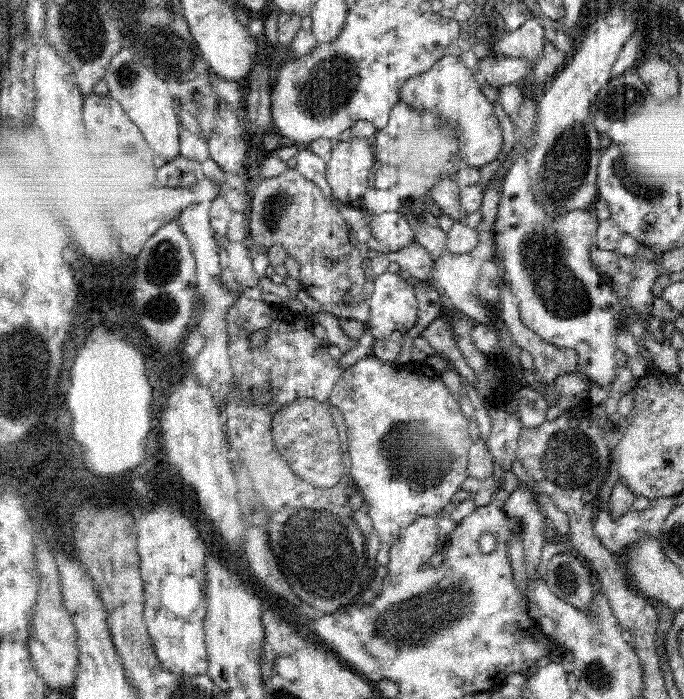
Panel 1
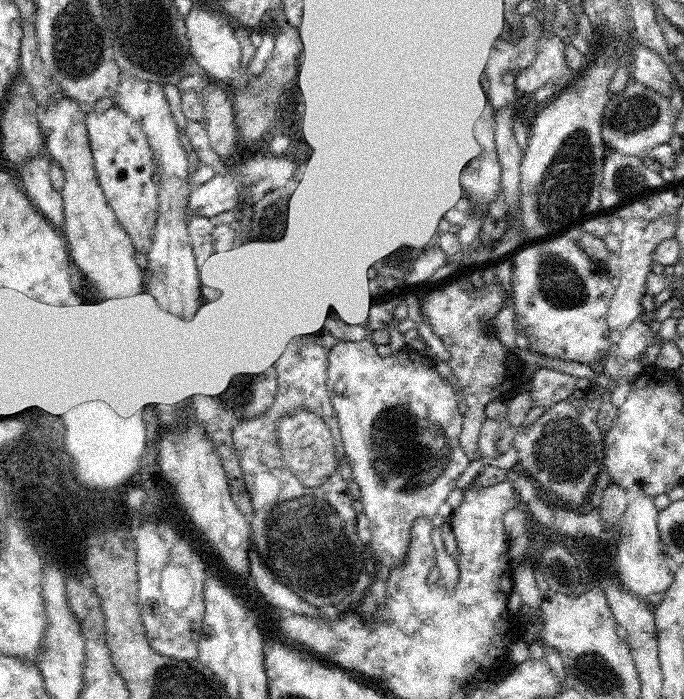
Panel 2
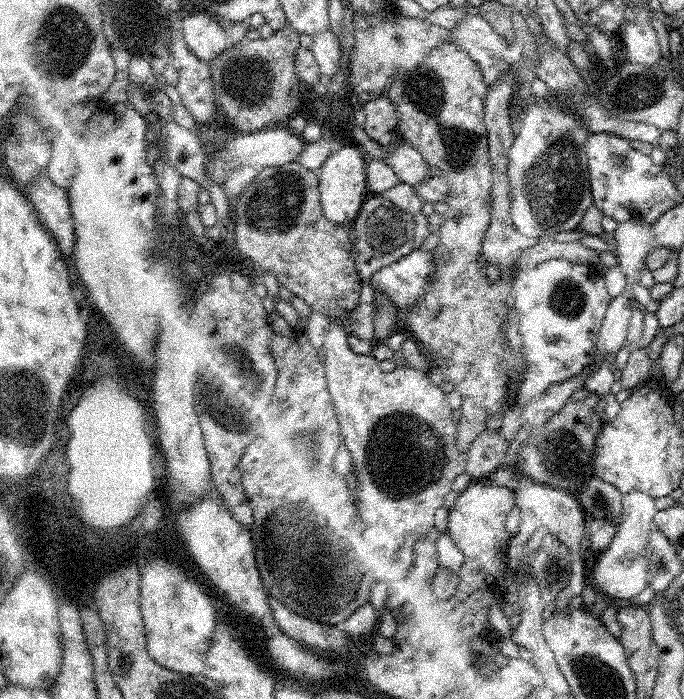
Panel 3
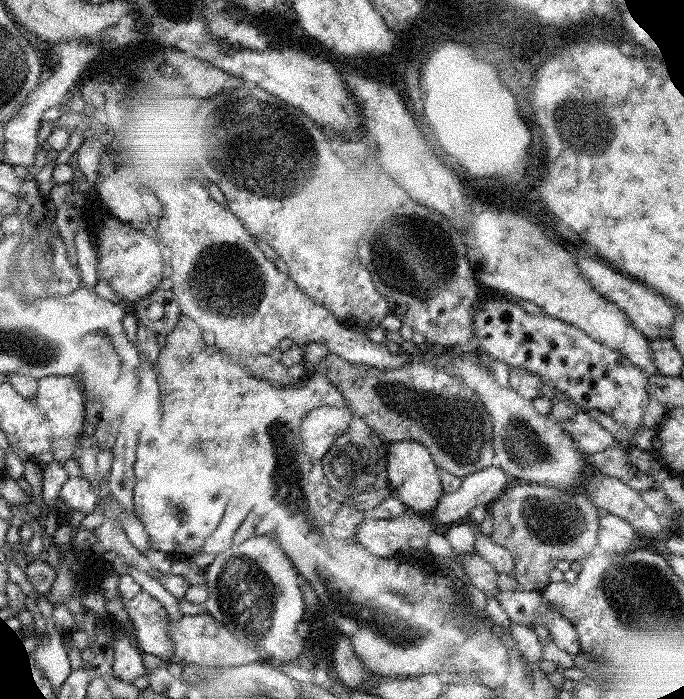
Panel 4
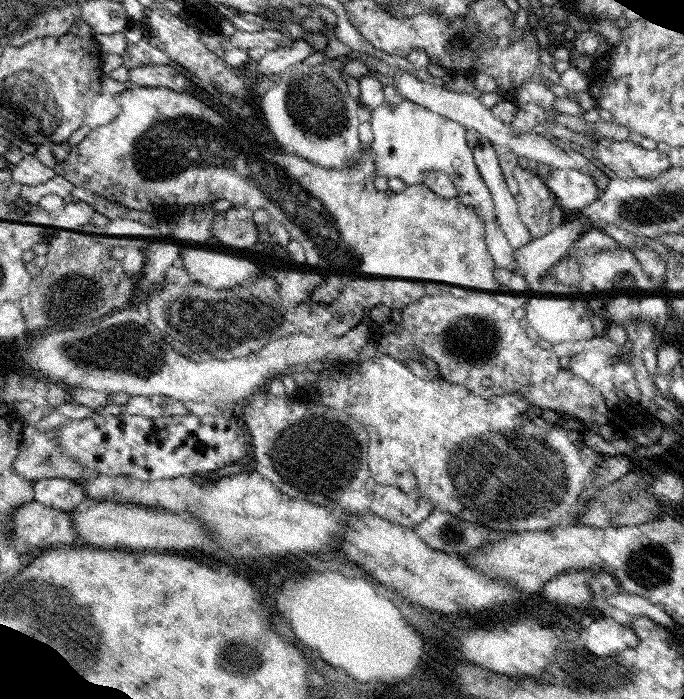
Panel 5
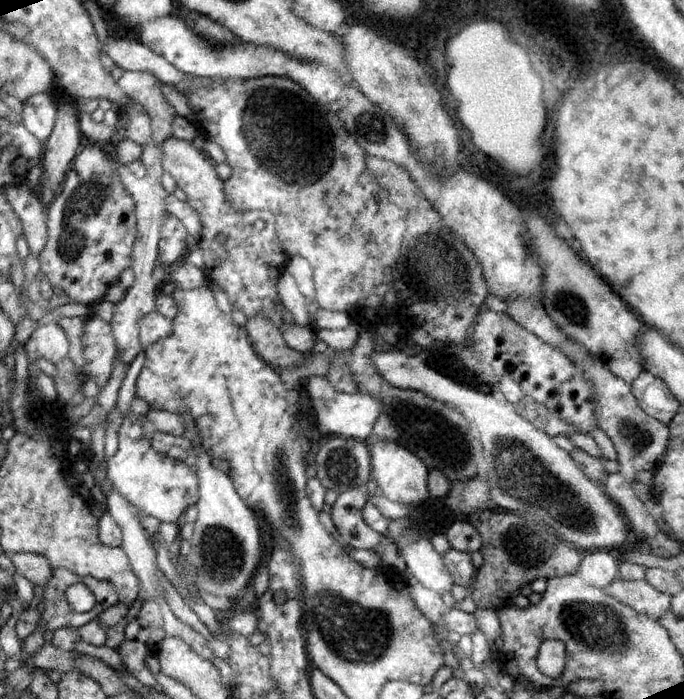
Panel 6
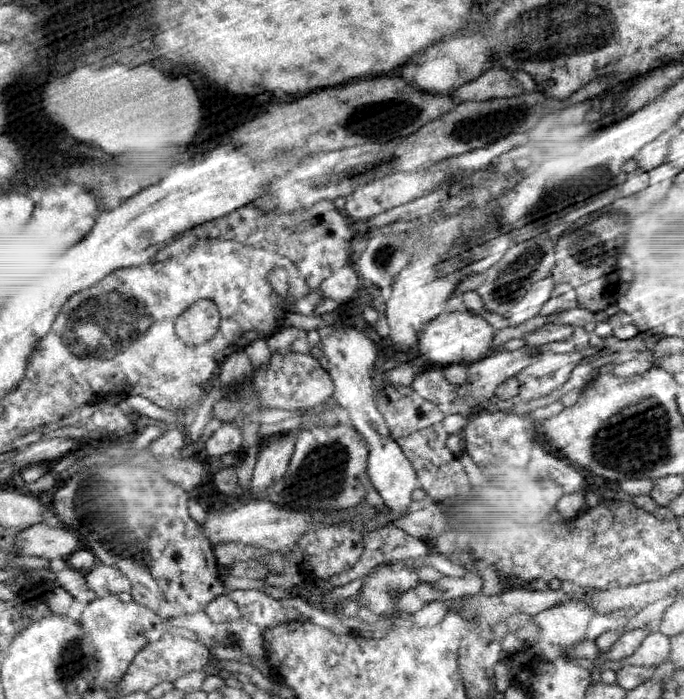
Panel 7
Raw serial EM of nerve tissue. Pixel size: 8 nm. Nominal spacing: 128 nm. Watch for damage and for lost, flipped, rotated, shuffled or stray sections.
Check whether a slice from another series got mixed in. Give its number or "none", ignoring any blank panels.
none

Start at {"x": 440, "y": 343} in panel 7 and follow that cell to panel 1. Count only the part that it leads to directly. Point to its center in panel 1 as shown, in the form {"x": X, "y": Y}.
{"x": 348, "y": 168}

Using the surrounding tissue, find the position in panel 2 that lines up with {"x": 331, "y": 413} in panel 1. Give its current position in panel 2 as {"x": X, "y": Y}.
{"x": 328, "y": 405}

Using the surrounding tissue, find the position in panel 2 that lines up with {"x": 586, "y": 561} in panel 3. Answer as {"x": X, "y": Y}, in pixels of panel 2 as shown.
{"x": 587, "y": 559}

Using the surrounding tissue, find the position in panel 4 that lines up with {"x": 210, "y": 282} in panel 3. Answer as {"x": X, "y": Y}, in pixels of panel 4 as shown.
{"x": 479, "y": 333}

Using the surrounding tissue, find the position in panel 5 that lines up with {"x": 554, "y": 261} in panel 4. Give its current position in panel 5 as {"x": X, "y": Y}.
{"x": 192, "y": 523}

